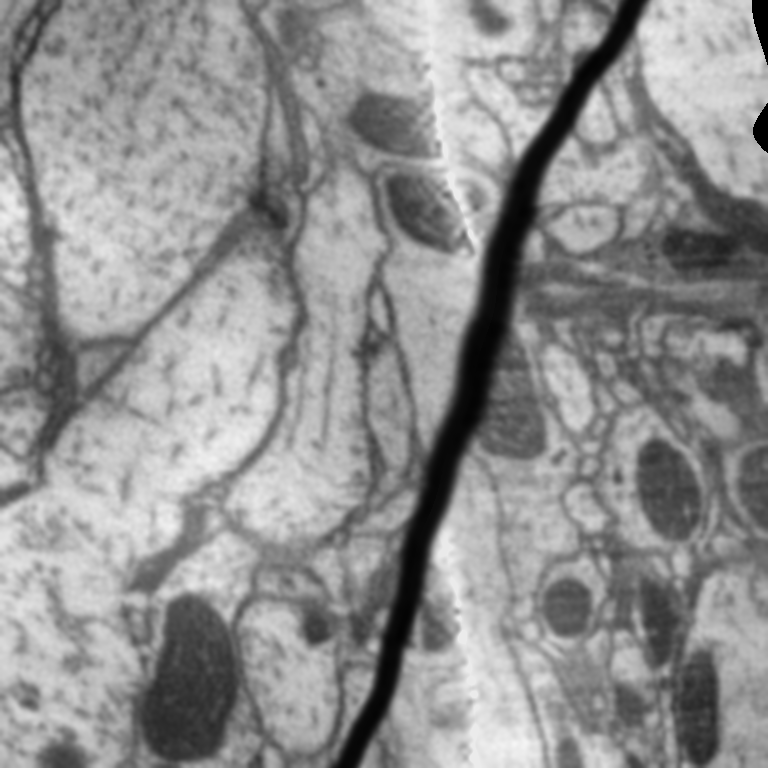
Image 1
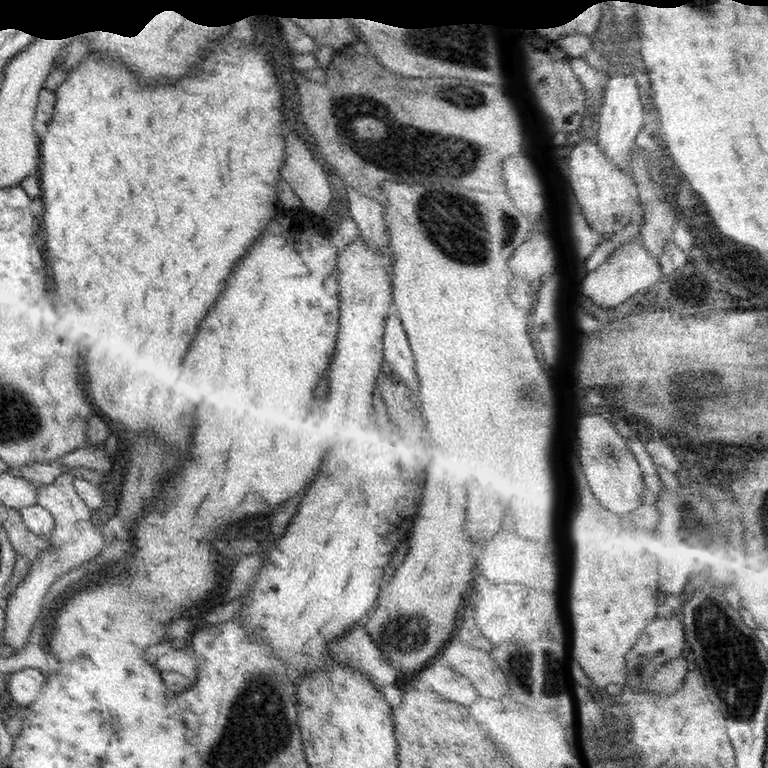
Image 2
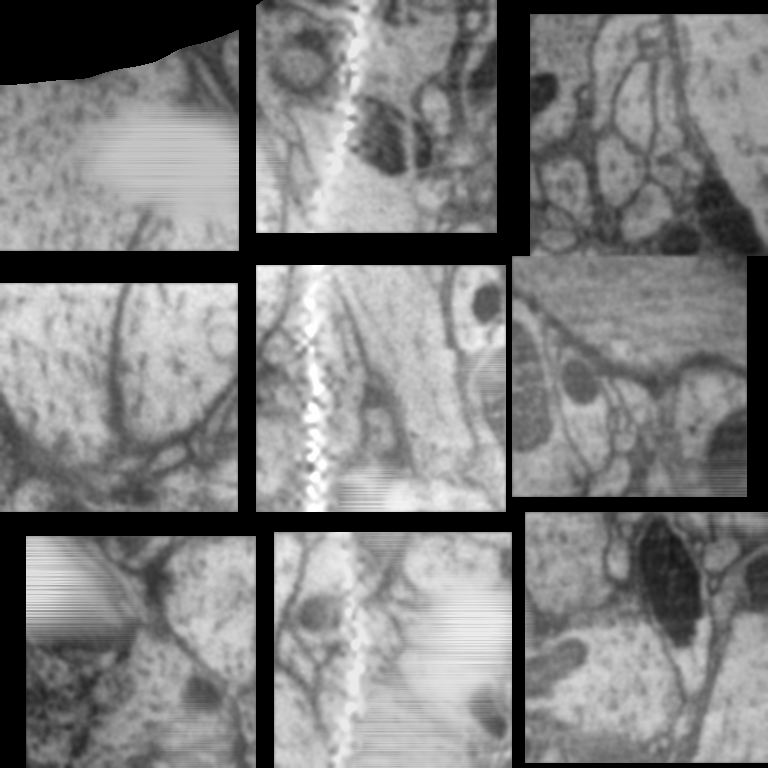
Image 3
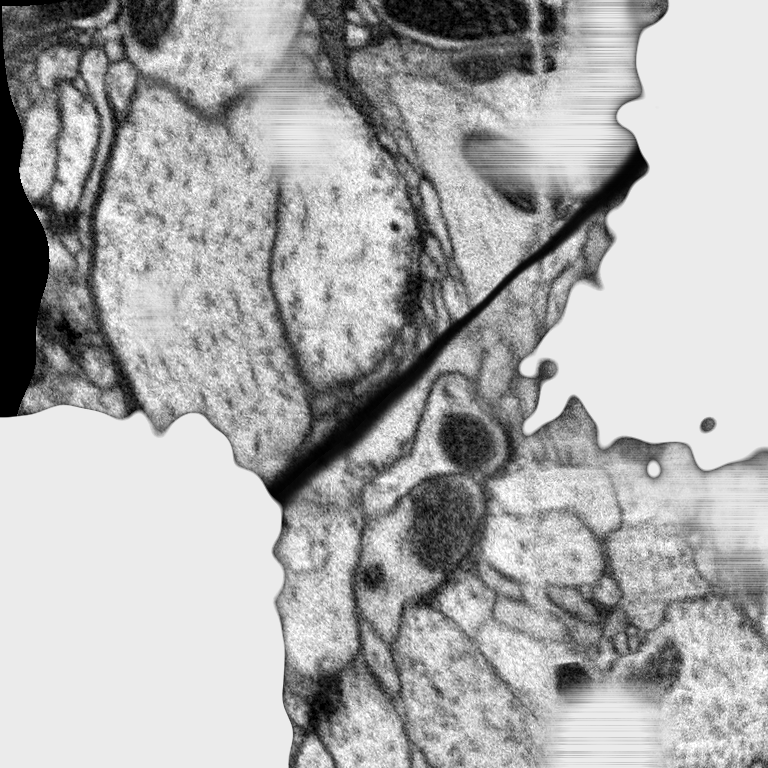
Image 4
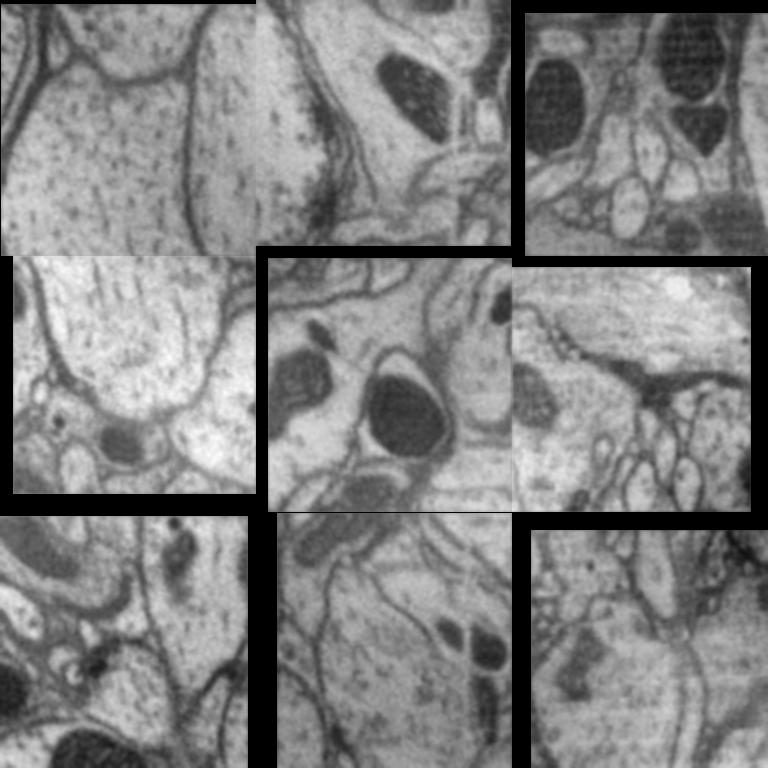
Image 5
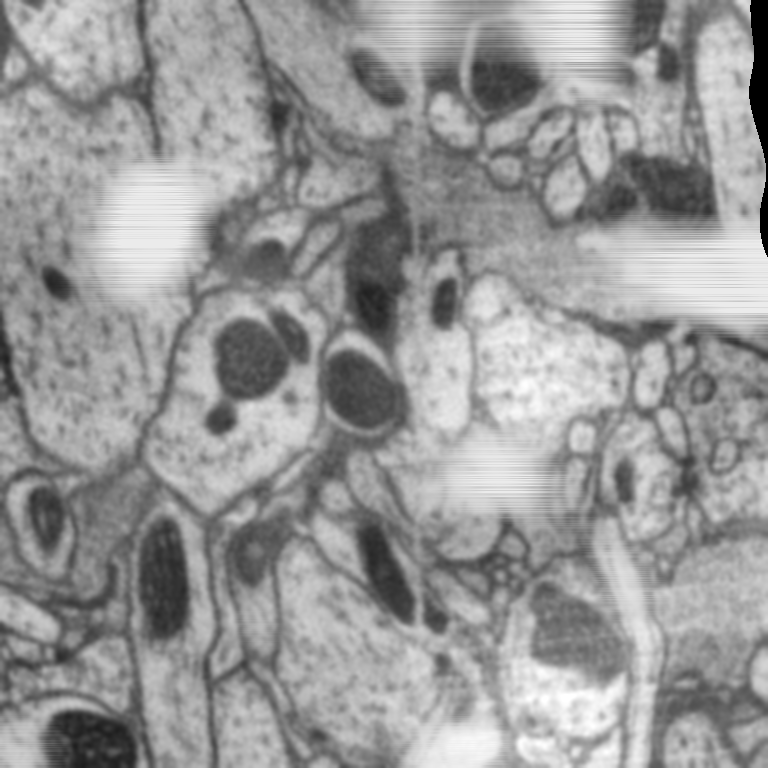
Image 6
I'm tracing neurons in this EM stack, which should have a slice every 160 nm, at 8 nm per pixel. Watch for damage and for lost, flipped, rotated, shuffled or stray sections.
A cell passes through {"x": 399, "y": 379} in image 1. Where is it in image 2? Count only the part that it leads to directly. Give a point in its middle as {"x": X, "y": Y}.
{"x": 418, "y": 609}

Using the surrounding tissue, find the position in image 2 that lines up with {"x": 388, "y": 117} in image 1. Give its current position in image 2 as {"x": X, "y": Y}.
{"x": 420, "y": 145}

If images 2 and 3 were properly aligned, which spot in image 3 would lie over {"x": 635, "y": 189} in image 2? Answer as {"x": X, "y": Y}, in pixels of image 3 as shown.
{"x": 653, "y": 147}

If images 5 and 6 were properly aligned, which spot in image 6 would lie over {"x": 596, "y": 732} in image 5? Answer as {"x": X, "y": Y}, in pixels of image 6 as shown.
{"x": 553, "y": 686}

